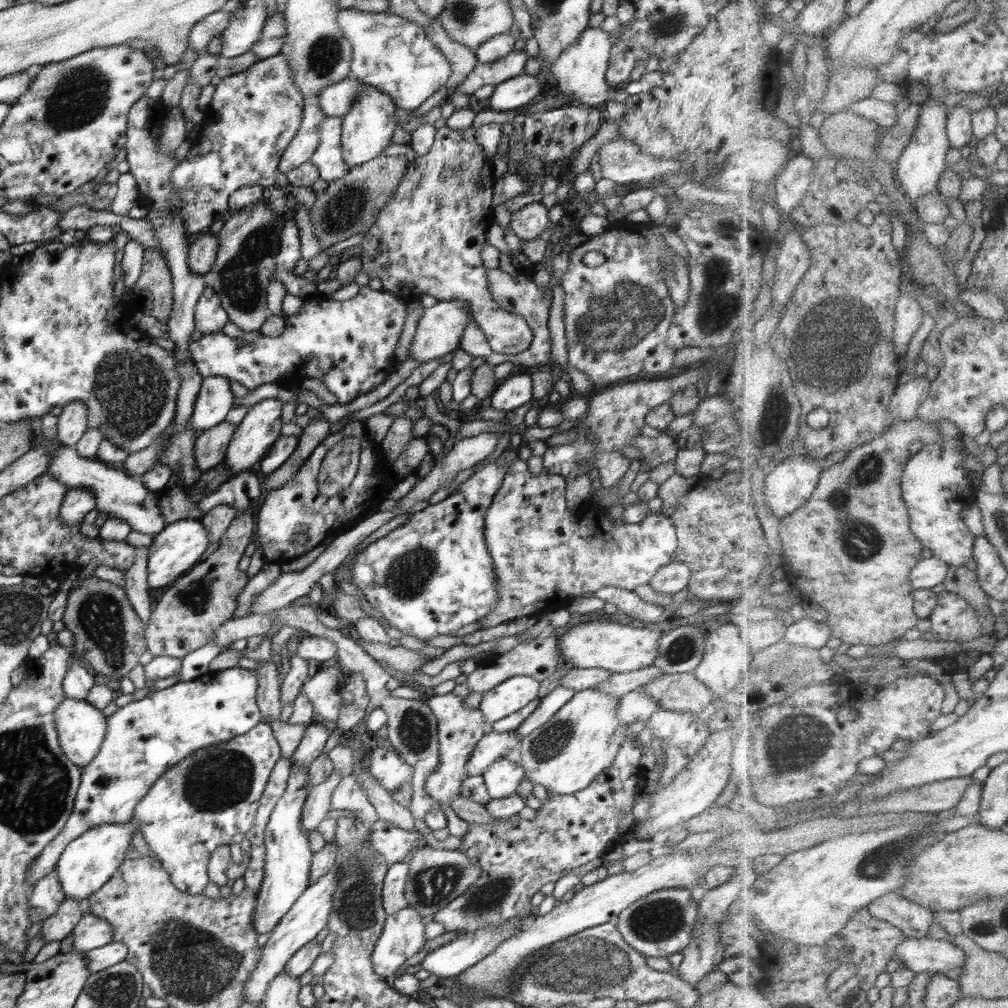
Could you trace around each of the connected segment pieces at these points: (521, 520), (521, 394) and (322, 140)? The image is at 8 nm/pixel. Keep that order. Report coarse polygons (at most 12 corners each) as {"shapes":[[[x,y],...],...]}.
{"shapes":[[[507,464],[483,533],[488,628],[633,591],[673,561],[671,517],[584,542],[562,476]],[[529,371],[495,387],[494,409],[510,412],[533,400]],[[341,117],[319,124],[311,160],[319,179],[332,182],[349,170],[341,149]]]}

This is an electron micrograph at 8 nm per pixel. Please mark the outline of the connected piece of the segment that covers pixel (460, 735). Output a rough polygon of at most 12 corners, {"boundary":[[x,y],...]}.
{"boundary":[[456,694],[427,695],[439,766],[426,780],[424,822],[447,828],[441,804],[460,794],[466,763],[492,728]]}

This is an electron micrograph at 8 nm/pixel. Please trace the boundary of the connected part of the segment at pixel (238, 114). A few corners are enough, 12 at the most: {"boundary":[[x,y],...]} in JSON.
{"boundary":[[280,52],[222,78],[172,171],[187,235],[278,168],[304,104]]}

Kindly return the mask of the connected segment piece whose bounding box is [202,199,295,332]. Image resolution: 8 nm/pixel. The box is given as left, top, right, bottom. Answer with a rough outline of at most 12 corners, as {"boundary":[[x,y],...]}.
{"boundary":[[260,199],[218,234],[202,278],[229,322],[244,332],[266,321],[284,223]]}

